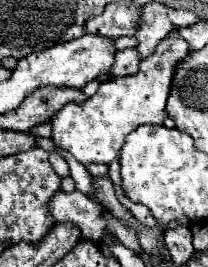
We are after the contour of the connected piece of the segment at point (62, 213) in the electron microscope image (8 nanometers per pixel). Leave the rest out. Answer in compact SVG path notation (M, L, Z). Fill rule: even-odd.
M59 191L51 201L51 215L59 223L65 221L73 223L83 233L83 237L93 243L97 243L107 235L113 235L103 217L101 205L91 197L83 195L81 191L73 191L73 193Z

